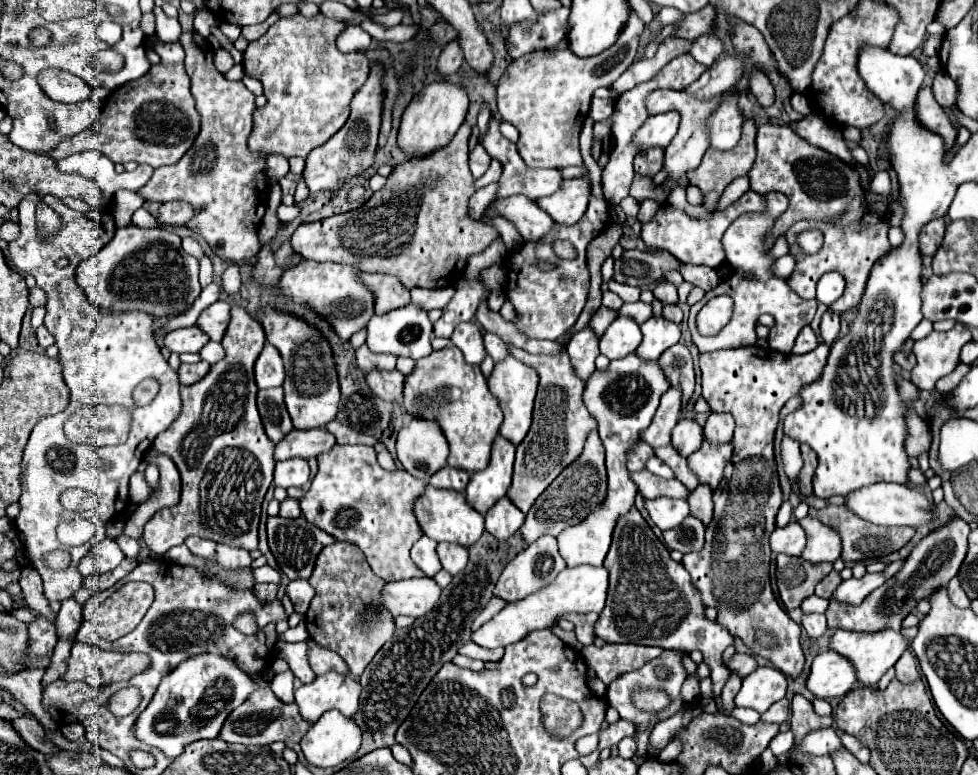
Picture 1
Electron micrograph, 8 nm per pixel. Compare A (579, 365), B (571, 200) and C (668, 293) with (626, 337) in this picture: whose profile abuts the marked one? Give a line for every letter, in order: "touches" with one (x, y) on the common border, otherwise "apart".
A: touches (598, 345)
B: apart
C: apart

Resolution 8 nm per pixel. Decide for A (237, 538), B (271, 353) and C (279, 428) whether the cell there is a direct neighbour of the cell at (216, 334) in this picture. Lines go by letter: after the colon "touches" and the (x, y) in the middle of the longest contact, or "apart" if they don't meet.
A: touches (227, 324)
B: apart
C: apart

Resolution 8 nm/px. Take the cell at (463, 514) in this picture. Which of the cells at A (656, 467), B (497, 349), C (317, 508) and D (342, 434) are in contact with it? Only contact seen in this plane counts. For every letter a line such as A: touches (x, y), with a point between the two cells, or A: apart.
A: apart
B: apart
C: touches (414, 511)
D: apart

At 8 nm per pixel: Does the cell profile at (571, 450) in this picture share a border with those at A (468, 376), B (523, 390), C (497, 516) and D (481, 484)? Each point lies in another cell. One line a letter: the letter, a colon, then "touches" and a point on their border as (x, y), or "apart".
A: apart
B: touches (535, 394)
C: touches (515, 505)
D: touches (512, 471)

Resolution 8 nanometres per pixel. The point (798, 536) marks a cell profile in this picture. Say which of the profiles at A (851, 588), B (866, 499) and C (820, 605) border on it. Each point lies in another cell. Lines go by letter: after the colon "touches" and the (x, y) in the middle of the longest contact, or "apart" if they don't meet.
A: apart
B: apart
C: apart

